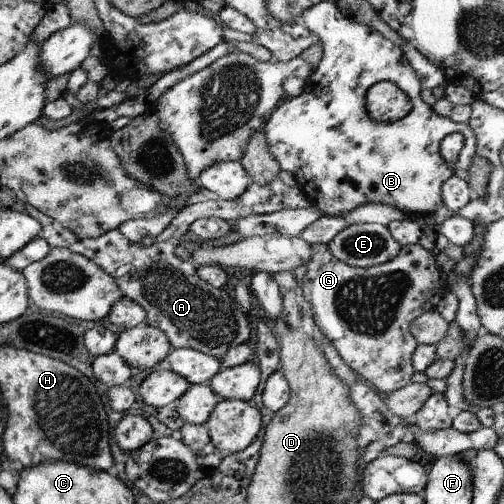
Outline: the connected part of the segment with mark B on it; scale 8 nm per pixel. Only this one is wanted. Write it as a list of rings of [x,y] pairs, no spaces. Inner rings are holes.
[[[322,1],[308,7],[299,14],[297,21],[319,36],[323,54],[317,69],[306,80],[302,94],[281,104],[263,128],[270,152],[276,157],[281,170],[293,174],[297,186],[311,197],[312,205],[321,213],[333,217],[368,203],[397,208],[408,217],[418,217],[418,222],[420,217],[434,215],[438,206],[444,204],[442,187],[454,175],[453,170],[468,170],[478,152],[474,128],[434,112],[420,98],[423,90],[420,88],[420,77],[409,64],[402,64],[403,50],[372,27],[344,17],[336,4]],[[382,82],[394,84],[413,104],[411,111],[395,123],[372,120],[366,108],[368,92]],[[450,133],[465,136],[464,148],[452,167],[438,154],[438,148]]]

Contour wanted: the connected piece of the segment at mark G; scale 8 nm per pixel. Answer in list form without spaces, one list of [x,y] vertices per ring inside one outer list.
[[[314,243],[306,268],[301,285],[302,302],[312,308],[315,324],[341,354],[343,361],[364,383],[384,397],[410,383],[415,372],[413,352],[419,345],[411,332],[411,325],[426,311],[436,309],[446,294],[446,277],[436,266],[434,254],[419,244],[404,245],[392,260],[362,268],[339,261],[327,244]]]

